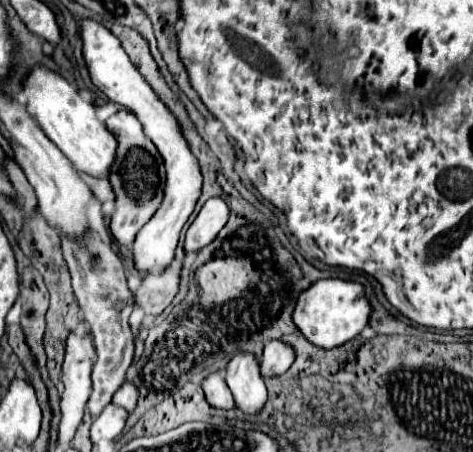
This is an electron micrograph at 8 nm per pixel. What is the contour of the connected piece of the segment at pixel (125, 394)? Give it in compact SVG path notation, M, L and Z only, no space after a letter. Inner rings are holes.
M125 382L125 384L115 392L115 396L113 396L113 404L123 406L125 410L131 412L131 410L137 406L137 398L139 398L139 394L137 394L137 386L133 386L133 382Z

